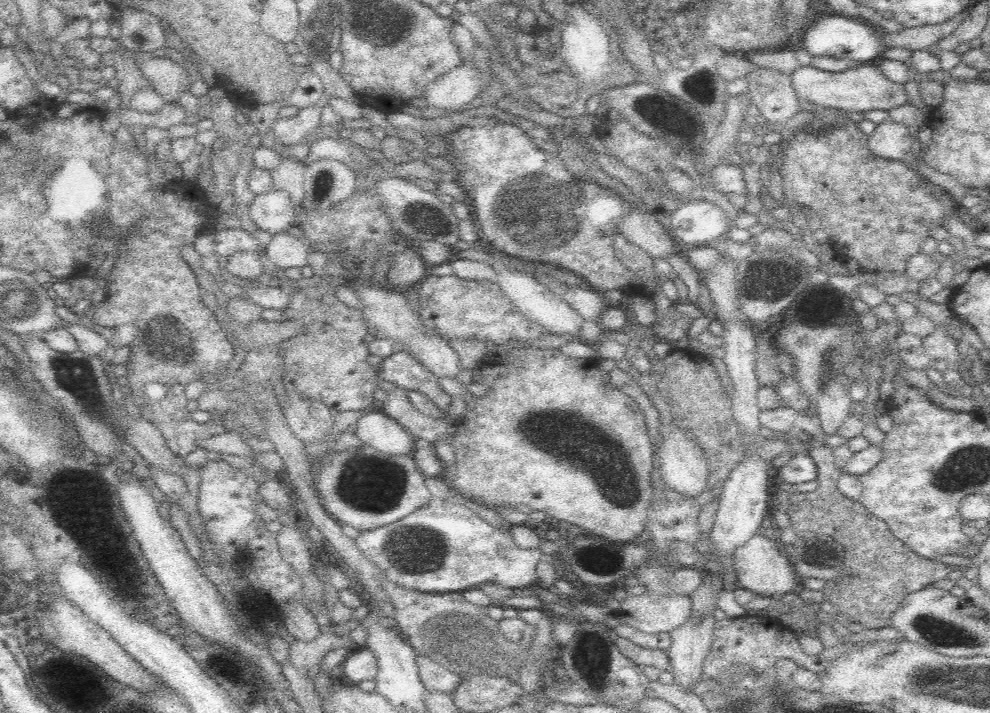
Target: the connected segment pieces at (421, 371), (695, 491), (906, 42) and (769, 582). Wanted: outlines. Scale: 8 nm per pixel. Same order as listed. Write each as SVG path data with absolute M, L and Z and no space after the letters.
M402 350L401 352L394 351L387 359L383 359L377 366L378 377L380 380L385 380L396 384L396 386L408 391L416 391L424 393L436 406L442 410L448 411L452 396L447 395L439 383L439 377L433 372L430 372L411 352Z
M672 423L669 426L661 424L659 432L662 437L658 443L655 458L658 458L660 462L659 472L662 482L668 488L680 494L686 494L686 496L698 496L700 492L704 492L708 486L708 474L711 474L711 470L708 468L708 459L704 456L700 446L686 431Z
M965 9L963 12L958 12L954 18L940 24L906 27L898 33L888 33L884 36L883 42L886 44L886 48L888 46L908 48L911 51L928 48L928 46L936 45L939 40L954 32L966 18L968 12L969 10Z
M760 532L737 550L733 558L733 570L740 582L738 586L763 597L786 594L800 581L784 547L778 547L774 538L763 536Z

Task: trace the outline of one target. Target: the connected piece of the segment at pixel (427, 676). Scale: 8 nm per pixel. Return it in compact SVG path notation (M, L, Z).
M417 655L420 679L430 693L454 694L464 680L464 676L449 671L443 664L436 663L426 656Z

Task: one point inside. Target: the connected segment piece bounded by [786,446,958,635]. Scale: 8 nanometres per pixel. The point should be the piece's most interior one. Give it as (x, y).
(879, 570)

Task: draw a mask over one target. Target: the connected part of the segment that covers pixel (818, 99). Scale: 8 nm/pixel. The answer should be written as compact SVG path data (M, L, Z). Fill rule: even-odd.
M878 61L876 64L862 64L842 72L818 70L814 66L799 66L791 72L791 81L801 103L811 107L838 108L846 113L864 113L870 110L889 111L908 103L904 84L886 78Z

